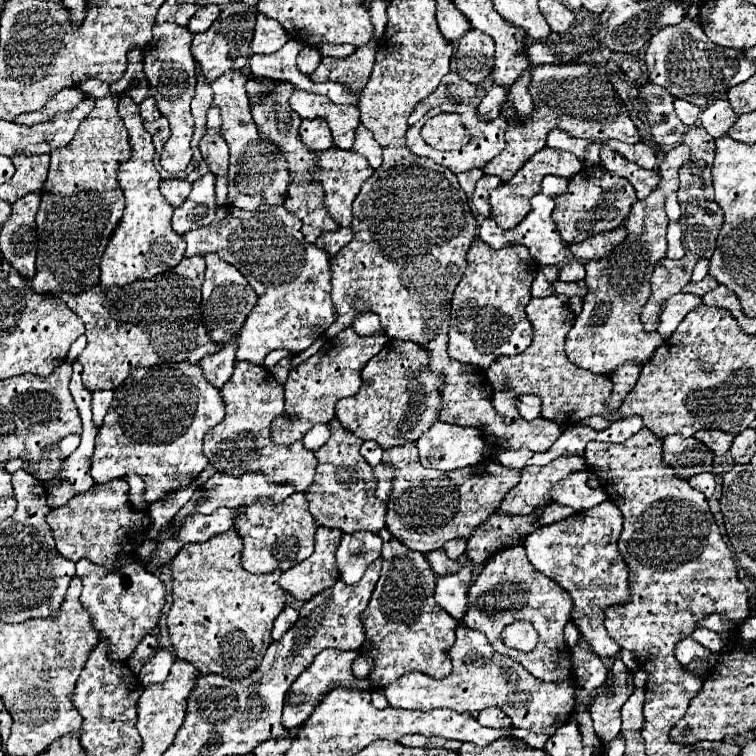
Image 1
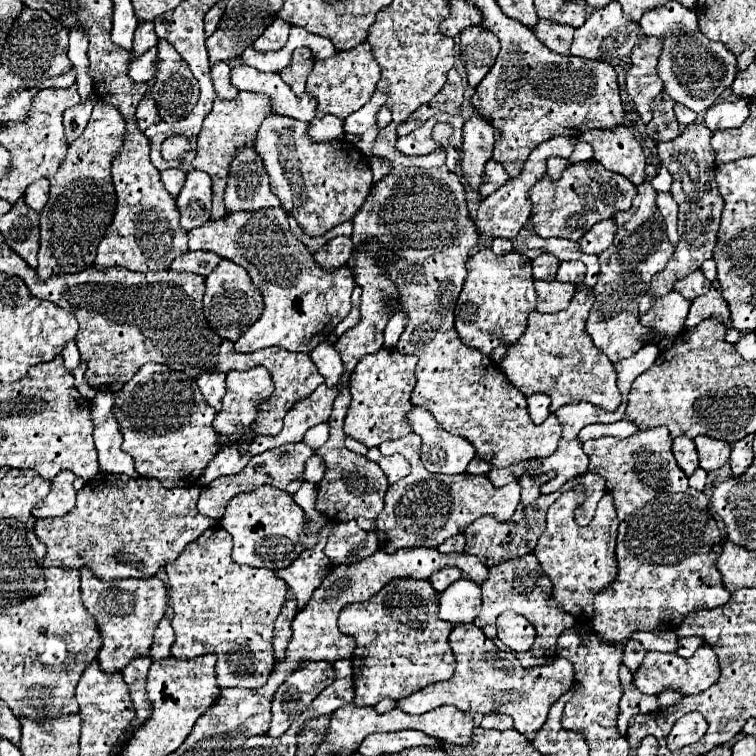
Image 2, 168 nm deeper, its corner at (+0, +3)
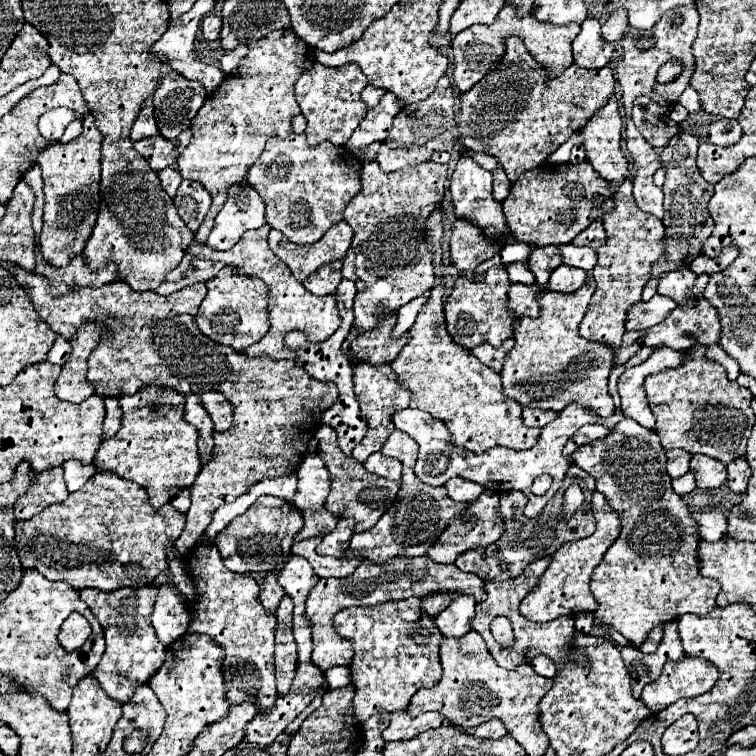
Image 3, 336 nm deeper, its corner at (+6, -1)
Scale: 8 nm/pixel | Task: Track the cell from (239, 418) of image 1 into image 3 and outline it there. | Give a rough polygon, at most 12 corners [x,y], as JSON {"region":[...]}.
{"region":[[217,390],[203,392],[201,404],[217,432],[233,424],[233,408]]}

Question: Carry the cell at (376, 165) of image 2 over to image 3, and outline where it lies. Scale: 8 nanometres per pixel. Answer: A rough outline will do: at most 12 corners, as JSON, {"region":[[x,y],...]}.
{"region":[[447,164],[361,172],[345,208],[349,344],[433,286]]}

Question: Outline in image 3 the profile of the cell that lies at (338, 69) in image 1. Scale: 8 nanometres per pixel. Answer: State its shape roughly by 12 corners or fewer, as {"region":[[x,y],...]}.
{"region":[[315,62],[295,84],[311,146],[343,146],[367,114],[357,64]]}

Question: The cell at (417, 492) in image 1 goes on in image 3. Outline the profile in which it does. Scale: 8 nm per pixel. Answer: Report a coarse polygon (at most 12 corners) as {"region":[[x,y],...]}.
{"region":[[401,430],[381,452],[403,464],[401,490],[349,550],[385,562],[425,556],[471,502],[415,476],[417,444]]}

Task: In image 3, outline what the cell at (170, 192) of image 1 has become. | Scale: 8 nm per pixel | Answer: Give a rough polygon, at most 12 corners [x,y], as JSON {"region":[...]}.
{"region":[[177,166],[159,172],[163,190],[173,198],[181,184]]}

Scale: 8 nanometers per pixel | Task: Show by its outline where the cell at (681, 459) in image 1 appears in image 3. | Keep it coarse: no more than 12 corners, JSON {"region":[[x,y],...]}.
{"region":[[681,448],[667,450],[671,478],[689,472],[691,454]]}

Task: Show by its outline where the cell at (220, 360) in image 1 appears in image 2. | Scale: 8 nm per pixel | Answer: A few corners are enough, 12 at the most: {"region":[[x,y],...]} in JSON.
{"region":[[203,374],[197,386],[205,402],[221,410],[225,374]]}

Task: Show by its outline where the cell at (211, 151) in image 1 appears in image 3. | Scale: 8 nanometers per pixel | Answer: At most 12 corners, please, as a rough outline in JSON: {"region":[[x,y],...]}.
{"region":[[291,30],[249,44],[207,96],[177,166],[213,204],[269,136],[291,134],[313,50]]}

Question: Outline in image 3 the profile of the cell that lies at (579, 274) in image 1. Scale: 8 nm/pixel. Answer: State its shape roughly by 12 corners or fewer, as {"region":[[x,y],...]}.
{"region":[[561,264],[549,278],[549,290],[575,292],[585,270]]}

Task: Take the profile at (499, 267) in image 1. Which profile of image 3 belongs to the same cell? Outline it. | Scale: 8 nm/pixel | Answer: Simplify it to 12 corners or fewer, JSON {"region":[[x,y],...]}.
{"region":[[505,264],[463,274],[445,302],[447,332],[465,348],[515,334]]}

